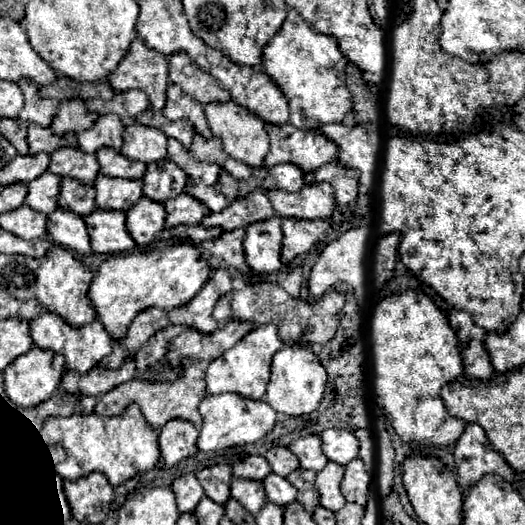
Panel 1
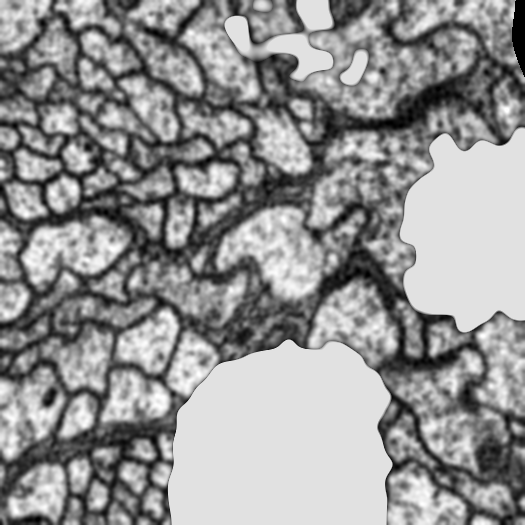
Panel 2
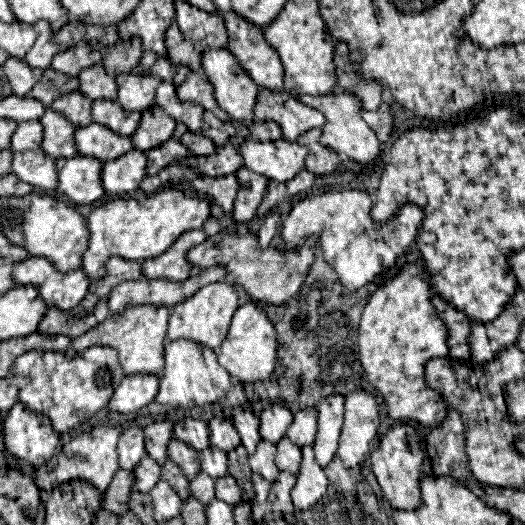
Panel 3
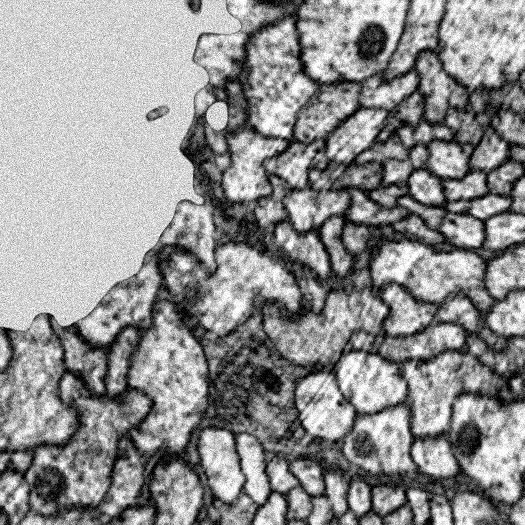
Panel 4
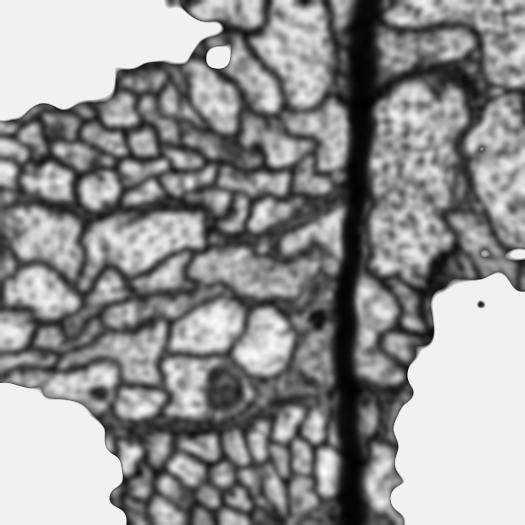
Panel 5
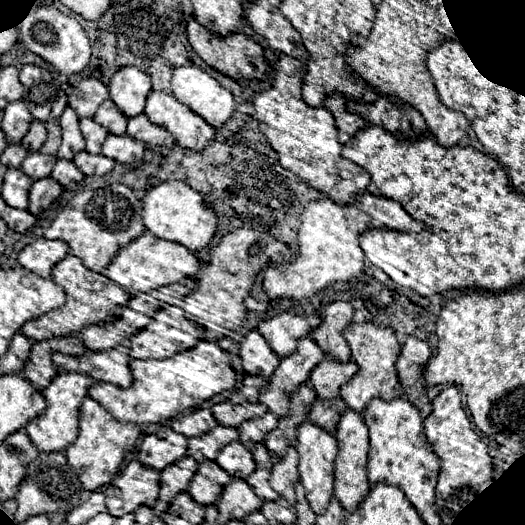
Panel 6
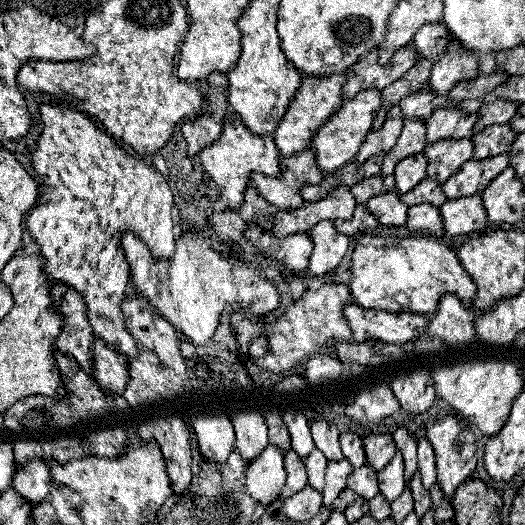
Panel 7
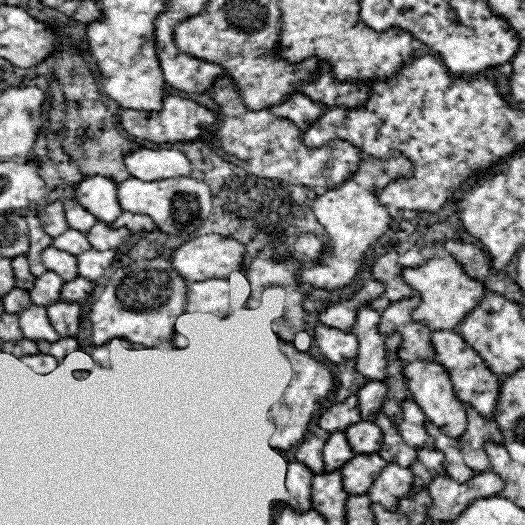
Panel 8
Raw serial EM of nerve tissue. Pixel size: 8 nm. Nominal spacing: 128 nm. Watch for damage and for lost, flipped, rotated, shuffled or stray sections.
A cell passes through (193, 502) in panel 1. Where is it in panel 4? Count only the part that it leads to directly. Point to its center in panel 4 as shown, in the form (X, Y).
(441, 515)

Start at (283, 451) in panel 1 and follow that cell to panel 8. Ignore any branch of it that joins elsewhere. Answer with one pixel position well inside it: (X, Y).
(78, 289)

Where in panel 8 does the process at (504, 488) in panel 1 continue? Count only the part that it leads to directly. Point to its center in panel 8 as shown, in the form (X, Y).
(123, 44)

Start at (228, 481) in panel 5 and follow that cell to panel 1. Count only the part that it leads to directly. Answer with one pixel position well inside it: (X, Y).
(279, 492)

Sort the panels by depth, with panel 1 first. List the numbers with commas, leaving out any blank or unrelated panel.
1, 2, 3, 4, 5, 6, 7, 8

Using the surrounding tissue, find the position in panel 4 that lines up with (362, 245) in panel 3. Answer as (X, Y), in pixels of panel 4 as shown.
(217, 307)

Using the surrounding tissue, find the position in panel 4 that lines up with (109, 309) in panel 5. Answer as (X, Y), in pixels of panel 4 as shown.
(457, 321)

